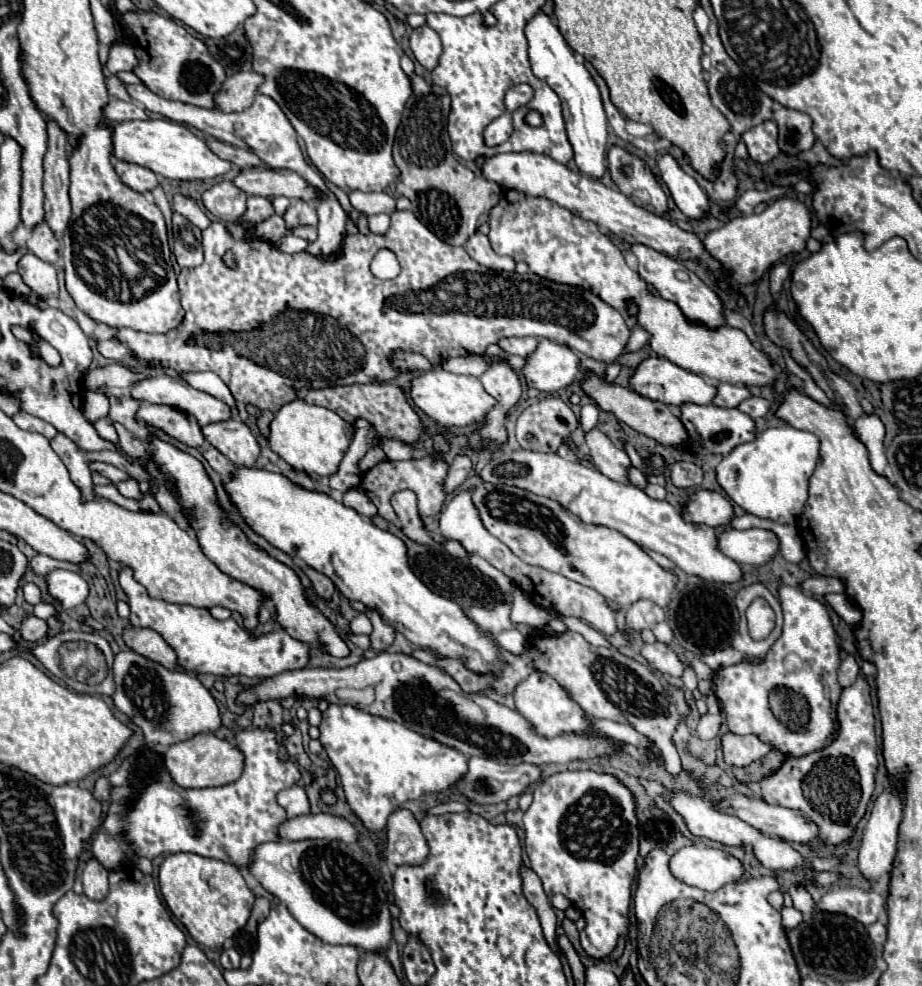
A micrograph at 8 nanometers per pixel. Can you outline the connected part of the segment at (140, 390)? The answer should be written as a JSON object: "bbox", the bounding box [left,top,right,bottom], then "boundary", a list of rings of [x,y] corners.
{"bbox":[132,374,232,426],"boundary":[[[154,374],[138,384],[134,384],[132,396],[152,404],[168,404],[190,416],[194,416],[202,426],[212,422],[224,422],[232,418],[232,410],[222,400],[200,392],[186,384],[182,378]]]}

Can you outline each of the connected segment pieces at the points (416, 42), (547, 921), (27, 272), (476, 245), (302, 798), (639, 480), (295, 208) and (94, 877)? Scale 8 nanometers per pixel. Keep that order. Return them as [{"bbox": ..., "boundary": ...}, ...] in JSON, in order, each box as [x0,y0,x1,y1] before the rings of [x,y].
[{"bbox":[410,26,442,70],"boundary":[[[420,26],[420,28],[412,30],[410,48],[412,48],[416,62],[422,64],[426,70],[434,70],[438,66],[438,58],[442,54],[442,44],[440,44],[440,36],[432,28]]]},{"bbox":[522,868,556,948],"boundary":[[[522,868],[522,880],[524,880],[524,894],[526,894],[528,902],[536,908],[538,918],[542,922],[544,936],[546,936],[548,944],[552,948],[556,948],[556,914],[550,904],[550,898],[544,894],[542,882],[538,880],[538,876],[534,876],[534,870]]]},{"bbox":[18,252,58,298],"boundary":[[[26,252],[20,258],[20,262],[18,262],[18,274],[32,288],[32,296],[48,298],[50,294],[58,294],[56,268],[52,264],[40,260],[36,254]]]},{"bbox":[464,232,516,272],"boundary":[[[482,232],[472,234],[472,236],[468,238],[468,242],[464,244],[464,248],[466,248],[466,252],[468,252],[478,264],[484,264],[484,266],[488,266],[488,268],[512,272],[514,266],[516,266],[516,262],[514,262],[510,256],[500,256],[500,254],[496,254],[496,252],[492,250],[492,246],[490,246],[488,236],[482,234]]]},{"bbox":[278,786,310,818],"boundary":[[[292,786],[286,788],[278,794],[278,804],[286,810],[288,818],[290,816],[300,816],[300,814],[310,814],[310,804],[308,804],[308,796],[306,790],[302,786]]]},{"bbox":[628,466,648,488],"boundary":[[[630,466],[630,470],[628,470],[628,480],[630,480],[630,484],[634,484],[636,488],[646,488],[646,484],[648,484],[644,472],[638,470],[638,468],[634,468],[634,466]]]},{"bbox":[284,200,318,228],"boundary":[[[306,200],[292,202],[292,206],[284,214],[284,220],[286,220],[286,224],[290,224],[290,228],[296,228],[296,226],[316,226],[318,224],[316,208],[314,208],[314,204],[310,204]]]},{"bbox":[82,858,108,900],"boundary":[[[90,858],[86,862],[82,872],[82,884],[84,884],[84,894],[90,896],[92,900],[102,900],[102,896],[106,896],[108,872],[96,858]]]}]

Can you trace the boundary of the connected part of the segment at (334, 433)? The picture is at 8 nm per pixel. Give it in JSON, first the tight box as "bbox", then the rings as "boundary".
{"bbox":[270,400,354,478],"boundary":[[[304,400],[284,404],[270,424],[270,448],[292,468],[304,474],[318,474],[328,478],[336,474],[340,460],[344,458],[354,434],[354,428],[328,408],[310,406]]]}

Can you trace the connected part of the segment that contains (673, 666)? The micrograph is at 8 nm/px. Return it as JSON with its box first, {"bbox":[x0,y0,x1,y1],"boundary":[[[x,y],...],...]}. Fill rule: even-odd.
{"bbox":[640,642,684,676],"boundary":[[[654,642],[654,644],[644,644],[640,654],[646,658],[646,662],[662,672],[662,674],[670,674],[670,676],[682,676],[684,672],[684,664],[678,660],[678,656],[666,648],[666,644],[662,642]]]}

